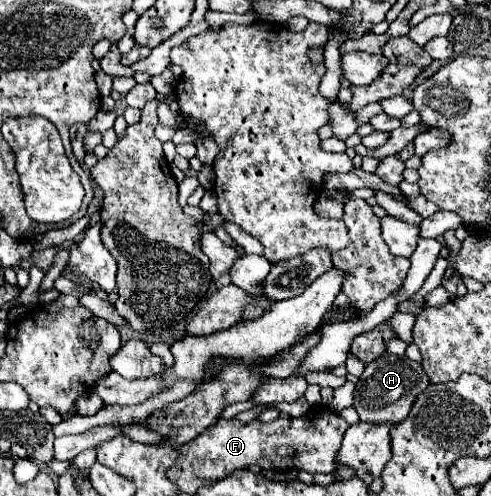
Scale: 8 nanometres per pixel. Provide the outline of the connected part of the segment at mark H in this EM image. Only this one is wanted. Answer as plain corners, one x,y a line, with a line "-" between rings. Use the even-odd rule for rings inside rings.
384,352
384,356
378,356
374,362
370,362
360,376
354,392
354,408
360,414
360,420
364,422
402,422
416,402
418,394
430,386
430,380
422,368
420,362
412,362
406,356
396,356

